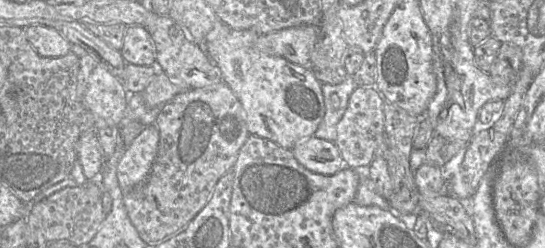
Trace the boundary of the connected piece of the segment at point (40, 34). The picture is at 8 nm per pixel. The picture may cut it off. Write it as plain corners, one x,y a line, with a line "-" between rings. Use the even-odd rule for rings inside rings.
31,25
24,30
27,40
40,56
60,57
72,49
72,44
51,27

